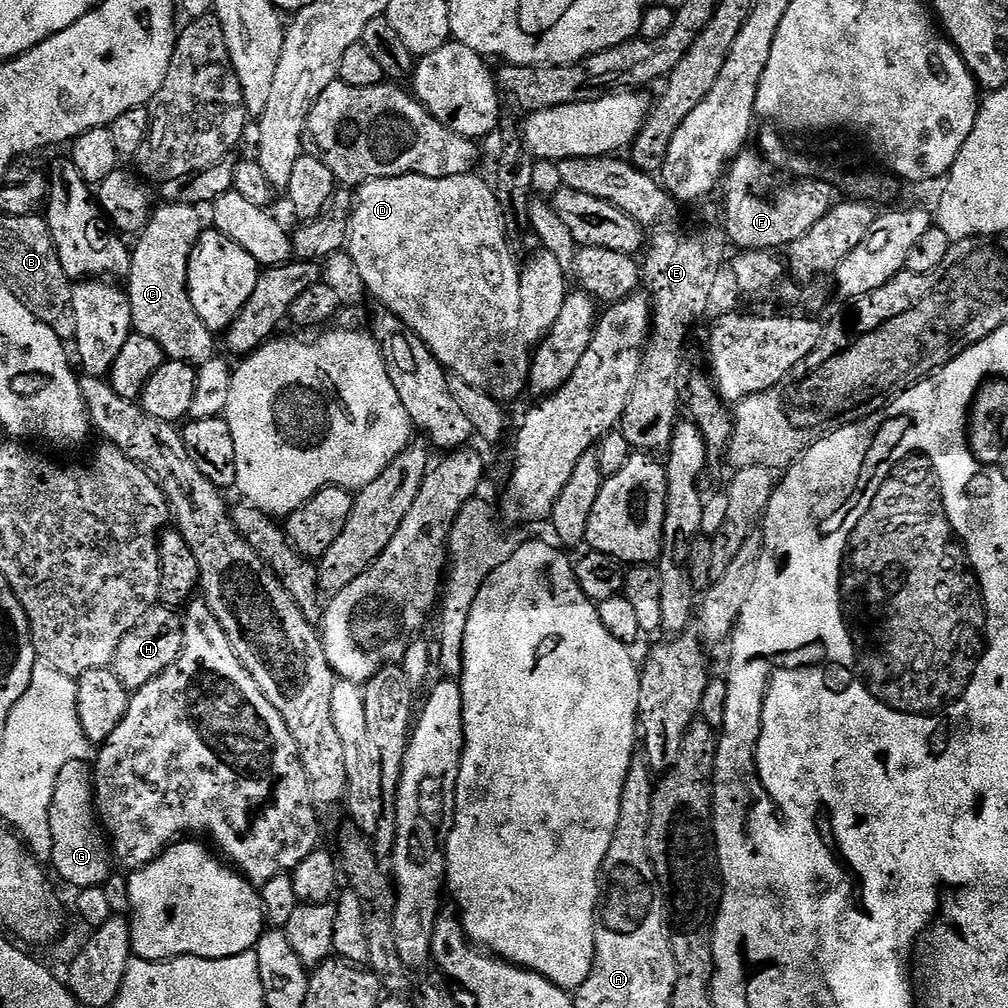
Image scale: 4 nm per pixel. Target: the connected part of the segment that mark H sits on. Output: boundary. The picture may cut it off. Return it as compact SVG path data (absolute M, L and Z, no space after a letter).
M167 606L151 608L144 620L134 626L118 644L118 650L111 662L111 669L124 688L135 690L146 686L158 674L162 674L182 654L184 649L184 622L179 611Z

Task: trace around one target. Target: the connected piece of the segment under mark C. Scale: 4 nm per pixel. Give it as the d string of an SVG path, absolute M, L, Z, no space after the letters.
M187 202L180 204L164 204L160 209L149 215L148 223L139 233L136 248L131 249L132 269L126 278L126 291L130 310L132 311L132 326L138 334L146 334L146 338L154 338L164 350L164 355L170 360L181 360L187 364L202 365L217 355L217 337L198 318L198 310L194 310L194 302L190 302L188 293L188 267L190 254L198 242L198 238L206 231L206 216L199 207Z

